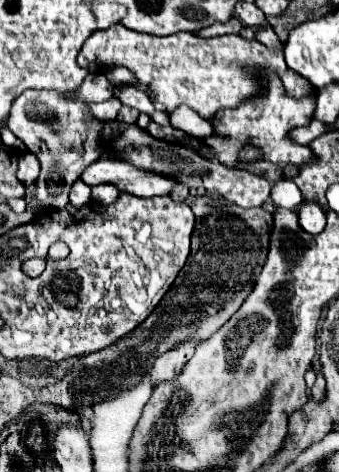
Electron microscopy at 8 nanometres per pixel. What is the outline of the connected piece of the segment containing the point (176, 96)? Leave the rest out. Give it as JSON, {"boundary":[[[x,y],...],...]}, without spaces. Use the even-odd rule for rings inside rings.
{"boundary":[[[117,25],[105,31],[95,31],[85,41],[77,63],[81,67],[87,67],[89,63],[101,63],[105,67],[125,65],[139,79],[139,85],[135,87],[145,93],[153,93],[155,99],[167,107],[167,113],[185,103],[207,121],[211,121],[219,109],[237,107],[255,95],[263,95],[263,87],[257,79],[261,69],[275,71],[281,77],[285,91],[295,99],[315,95],[311,83],[305,83],[301,75],[289,71],[281,49],[269,49],[255,39],[249,41],[239,35],[203,39],[193,33],[175,33],[167,37],[155,37]]]}

